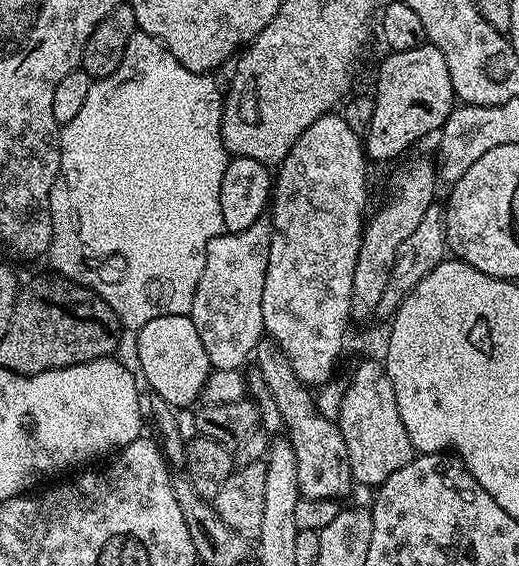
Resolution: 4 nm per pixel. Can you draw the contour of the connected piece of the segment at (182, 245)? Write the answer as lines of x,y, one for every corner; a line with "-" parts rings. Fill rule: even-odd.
137,32
129,40
125,48
125,56
117,68
109,76
92,81
89,96
81,107
81,112
73,116
73,120
62,123
59,131
59,175
51,189
51,215
53,216
53,240
49,251
52,271
62,277
71,279
79,286
89,287
94,294
101,296
113,312
117,312
120,327
138,332
141,327
157,317
170,314
190,315
193,308
193,292
197,292
197,280
201,280
201,272
205,272
205,256
209,240
224,233
221,220
221,176
225,176
225,168
229,155
221,136
221,116
223,115
223,99
221,86
214,82
211,74
189,72
177,56
167,51
153,36

